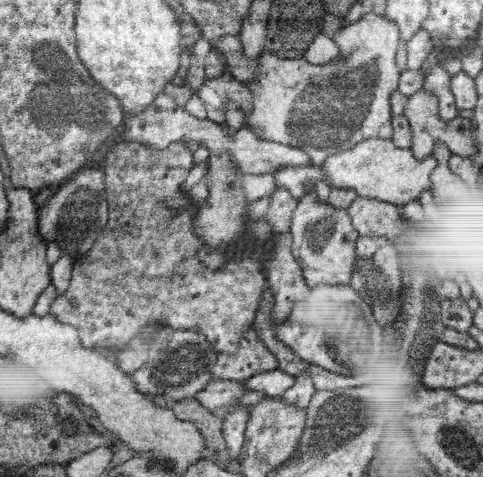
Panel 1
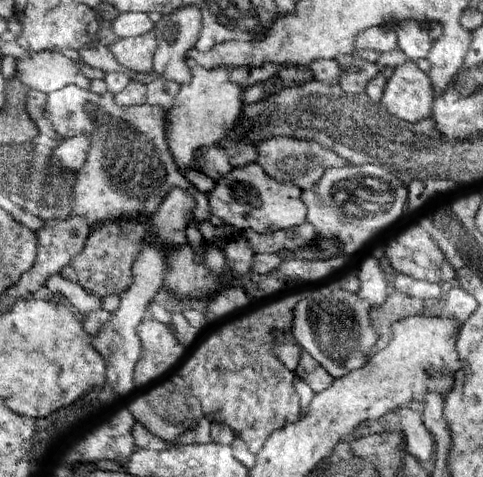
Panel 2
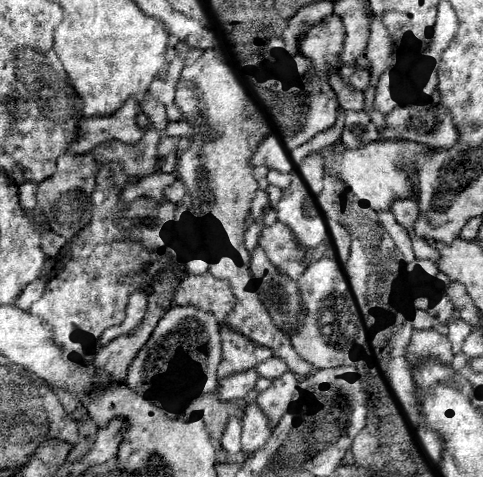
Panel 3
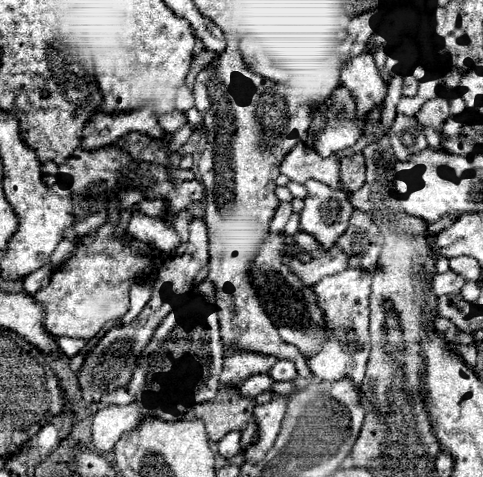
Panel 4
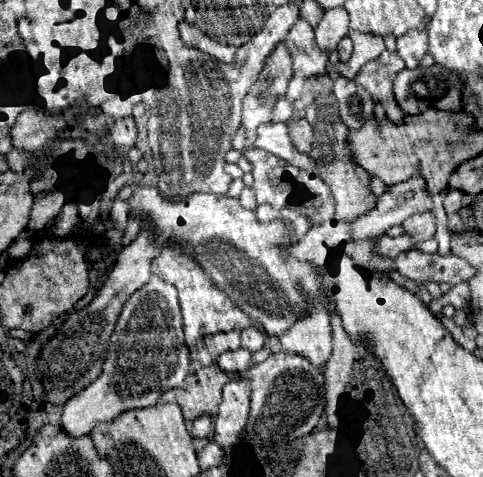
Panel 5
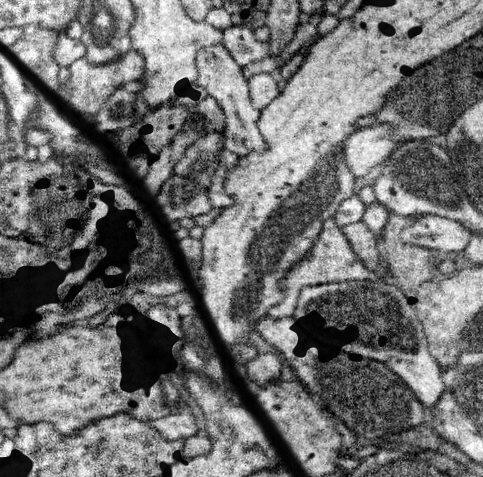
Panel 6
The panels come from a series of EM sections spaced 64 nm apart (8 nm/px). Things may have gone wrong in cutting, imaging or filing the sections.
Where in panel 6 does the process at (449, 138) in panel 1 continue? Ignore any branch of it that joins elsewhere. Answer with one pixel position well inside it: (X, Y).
(106, 15)

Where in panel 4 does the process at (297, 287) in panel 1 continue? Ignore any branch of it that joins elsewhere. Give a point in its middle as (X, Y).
(325, 263)

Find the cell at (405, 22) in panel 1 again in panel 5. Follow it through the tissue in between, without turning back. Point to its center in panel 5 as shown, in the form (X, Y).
(334, 26)

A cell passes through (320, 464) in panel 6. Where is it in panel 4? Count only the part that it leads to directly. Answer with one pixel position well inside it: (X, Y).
(96, 286)

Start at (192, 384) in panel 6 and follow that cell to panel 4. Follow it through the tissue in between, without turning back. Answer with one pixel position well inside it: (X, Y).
(45, 213)

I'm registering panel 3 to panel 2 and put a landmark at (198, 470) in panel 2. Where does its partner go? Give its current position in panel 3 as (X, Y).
(10, 252)

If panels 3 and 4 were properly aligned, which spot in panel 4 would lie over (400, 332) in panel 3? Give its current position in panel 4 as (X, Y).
(424, 343)

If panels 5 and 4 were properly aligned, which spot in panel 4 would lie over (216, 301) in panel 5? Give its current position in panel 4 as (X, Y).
(255, 324)

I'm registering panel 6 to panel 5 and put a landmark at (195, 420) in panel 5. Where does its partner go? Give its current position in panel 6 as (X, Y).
(436, 271)

